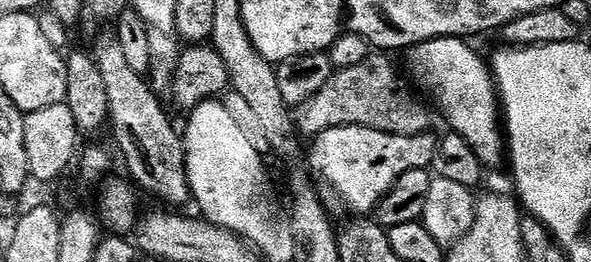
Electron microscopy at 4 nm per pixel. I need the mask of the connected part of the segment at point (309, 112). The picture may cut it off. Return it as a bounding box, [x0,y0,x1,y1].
[299,56,433,136]

